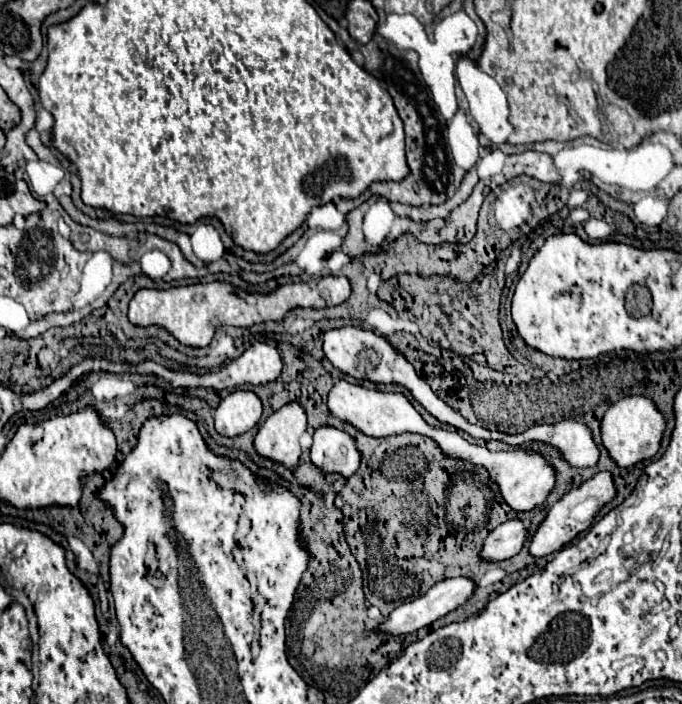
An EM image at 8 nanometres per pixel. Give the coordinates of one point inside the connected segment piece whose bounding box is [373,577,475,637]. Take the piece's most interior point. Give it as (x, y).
(442, 598)

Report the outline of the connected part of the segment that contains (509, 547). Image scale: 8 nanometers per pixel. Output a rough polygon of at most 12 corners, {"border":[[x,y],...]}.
{"border":[[517,519],[487,535],[479,557],[505,561],[521,551],[527,531]]}

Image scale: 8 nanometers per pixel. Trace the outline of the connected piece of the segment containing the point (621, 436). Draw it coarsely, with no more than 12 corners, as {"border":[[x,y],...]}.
{"border":[[623,397],[605,411],[601,443],[615,465],[659,451],[665,419],[651,399]]}

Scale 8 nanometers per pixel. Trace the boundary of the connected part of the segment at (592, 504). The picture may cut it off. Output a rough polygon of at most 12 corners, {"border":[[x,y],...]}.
{"border":[[603,471],[563,495],[537,527],[529,555],[547,557],[587,531],[615,497]]}

